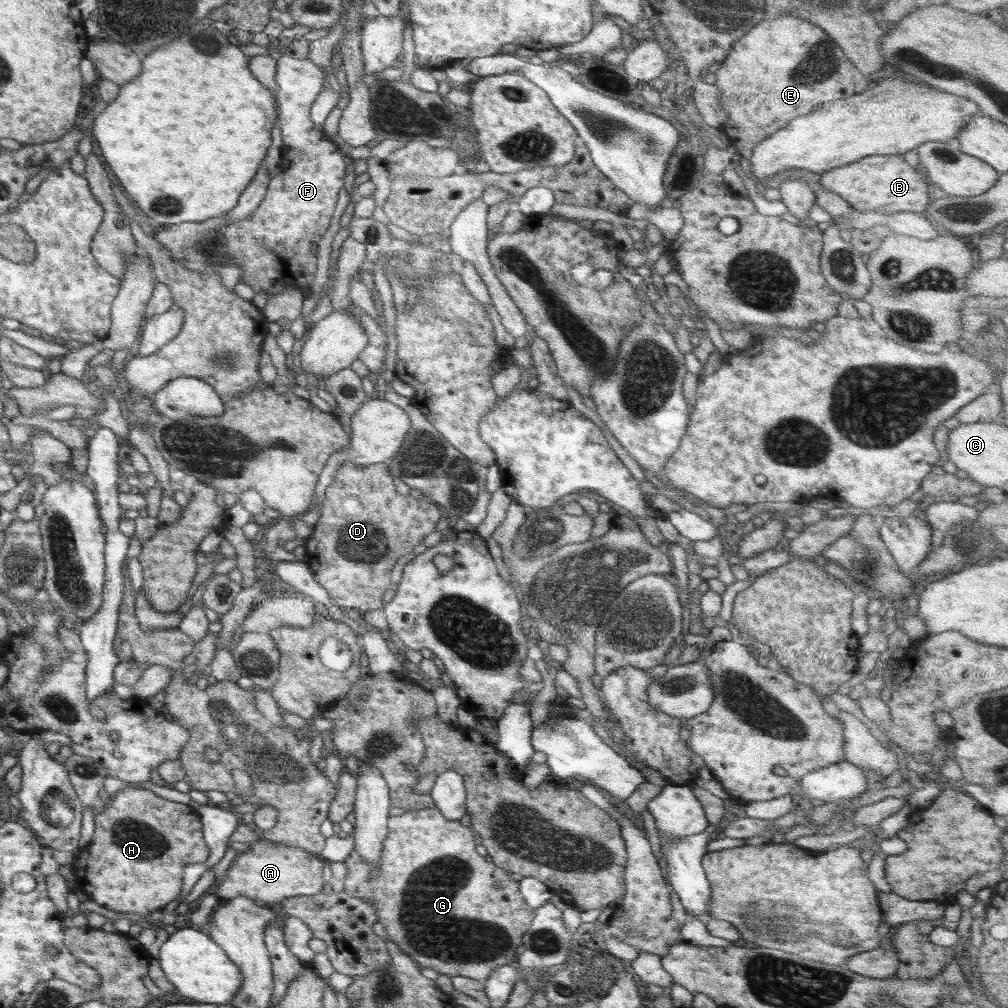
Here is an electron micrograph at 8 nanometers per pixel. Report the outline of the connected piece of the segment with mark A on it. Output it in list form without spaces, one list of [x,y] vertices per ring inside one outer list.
[[[260,838],[255,843],[250,843],[248,850],[228,867],[228,876],[222,882],[222,896],[218,903],[224,903],[226,897],[236,895],[250,897],[258,903],[263,901],[274,904],[291,896],[320,894],[326,884],[323,880],[323,865],[324,860],[315,853]]]

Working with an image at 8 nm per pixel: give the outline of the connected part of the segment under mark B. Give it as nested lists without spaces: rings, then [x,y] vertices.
[[[902,153],[893,155],[872,155],[833,168],[821,175],[819,183],[826,189],[841,196],[847,203],[860,212],[876,211],[896,214],[902,211],[925,213],[926,207],[933,201],[931,183],[921,172],[906,163]]]

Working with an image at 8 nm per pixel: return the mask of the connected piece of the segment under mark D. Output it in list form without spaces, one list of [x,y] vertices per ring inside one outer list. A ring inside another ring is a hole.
[[[345,462],[337,470],[334,482],[325,490],[319,519],[304,544],[307,549],[304,559],[311,568],[314,580],[326,588],[333,602],[340,607],[357,608],[360,612],[383,607],[382,595],[393,586],[390,573],[394,564],[398,558],[412,553],[416,546],[423,544],[424,537],[435,531],[443,515],[442,509],[435,503],[397,493],[392,479],[386,462],[368,466]]]

